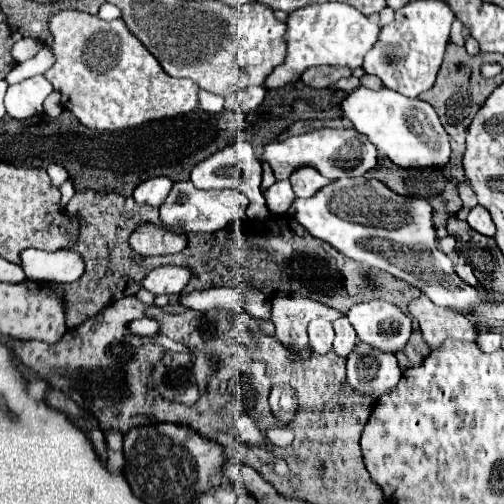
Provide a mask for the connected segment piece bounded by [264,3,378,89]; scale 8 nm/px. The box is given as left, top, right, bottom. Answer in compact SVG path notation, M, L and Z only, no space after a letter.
M318 3L296 9L288 15L286 27L286 61L270 73L264 85L266 89L298 83L302 73L312 65L342 65L356 69L362 65L364 53L374 47L378 37L378 25L346 3Z

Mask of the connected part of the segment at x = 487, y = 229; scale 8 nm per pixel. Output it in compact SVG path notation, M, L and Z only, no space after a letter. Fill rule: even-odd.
M476 205L476 207L470 211L470 215L468 215L468 225L470 225L474 231L478 231L478 233L482 233L482 235L488 235L488 237L492 237L494 231L496 231L490 213L488 213L484 207L480 207L480 205Z

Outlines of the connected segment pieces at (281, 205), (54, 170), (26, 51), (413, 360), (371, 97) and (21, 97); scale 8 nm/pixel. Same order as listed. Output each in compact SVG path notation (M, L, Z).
M276 181L264 194L269 199L269 210L278 215L284 215L292 204L295 194L290 181Z
M52 163L52 165L48 165L48 169L46 169L46 171L48 171L48 175L50 175L50 179L52 179L52 185L54 185L54 187L60 187L60 183L68 179L68 173L66 173L66 169L64 169L62 165Z
M20 39L12 49L12 57L20 63L20 61L26 61L32 55L36 55L38 49L40 49L40 43L36 39Z
M414 325L414 331L412 331L412 337L410 341L406 343L406 347L402 351L396 353L398 357L398 363L400 363L400 369L410 369L414 365L420 365L426 355L430 353L430 347L422 341L422 333L420 329Z
M358 85L340 103L340 109L358 133L364 133L382 155L404 169L444 167L450 159L450 137L444 131L432 105L426 101L410 99L388 87L374 91Z
M44 75L30 77L18 85L8 85L4 103L6 111L14 119L28 119L42 113L44 99L52 93L52 85Z

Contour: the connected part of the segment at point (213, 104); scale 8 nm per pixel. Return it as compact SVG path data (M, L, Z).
M204 89L198 91L198 109L208 111L208 113L218 113L224 107L224 99L214 95L214 93L206 93Z

